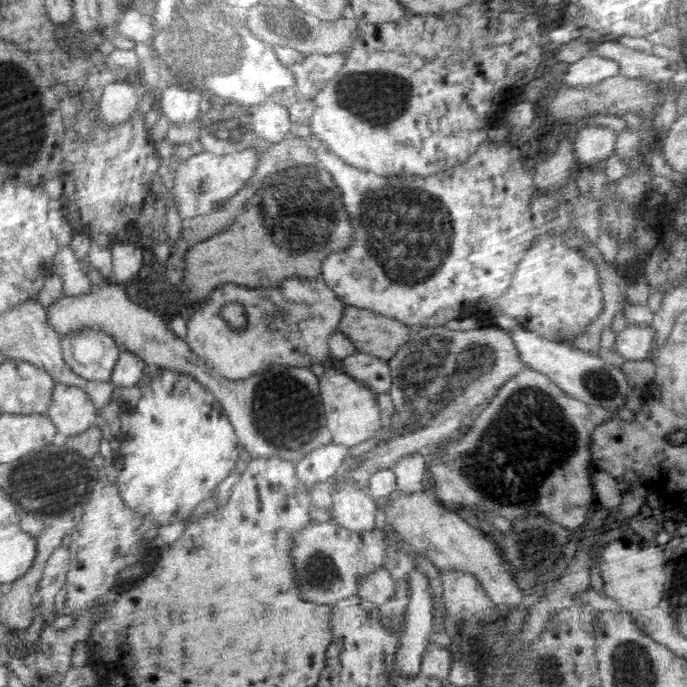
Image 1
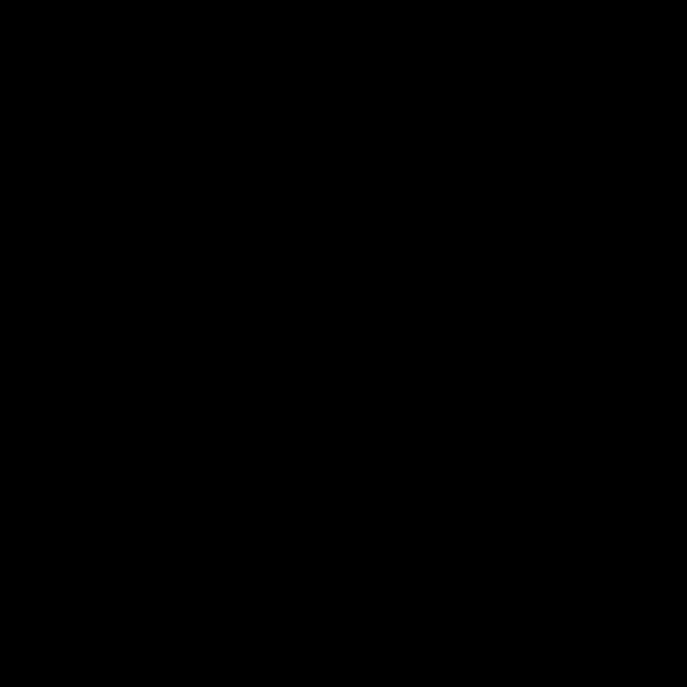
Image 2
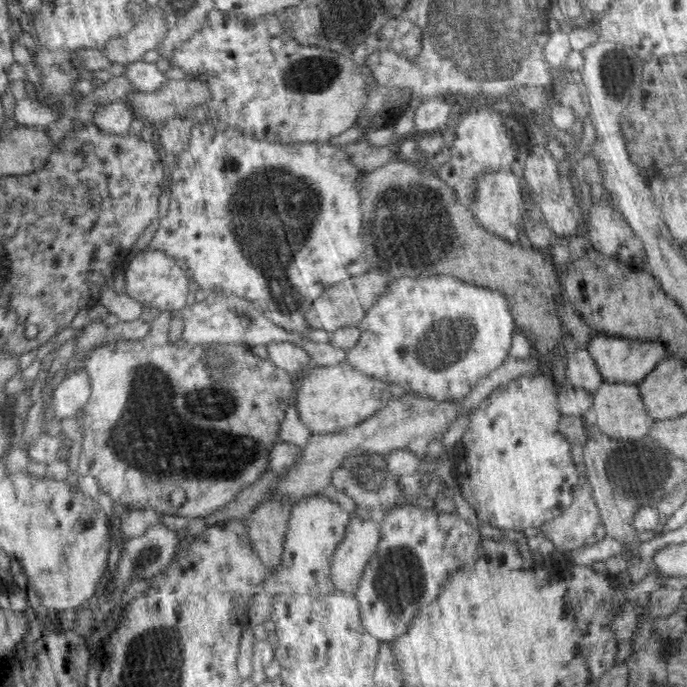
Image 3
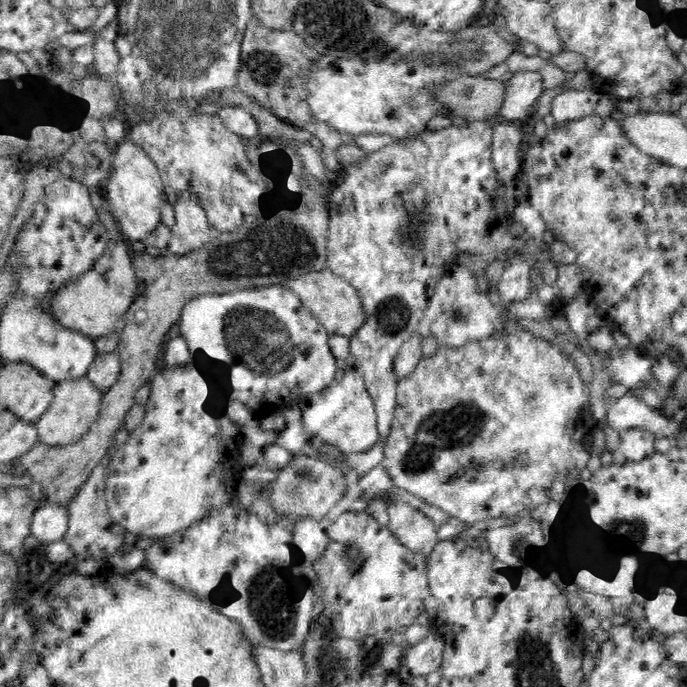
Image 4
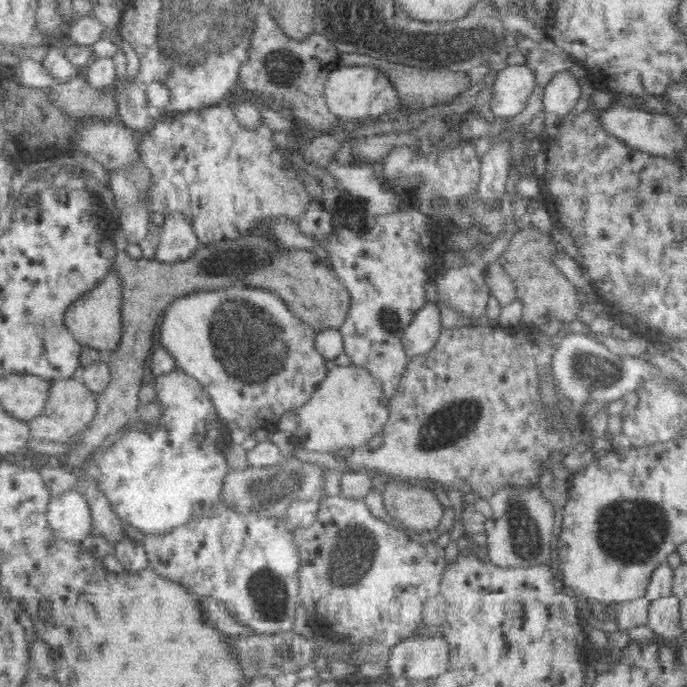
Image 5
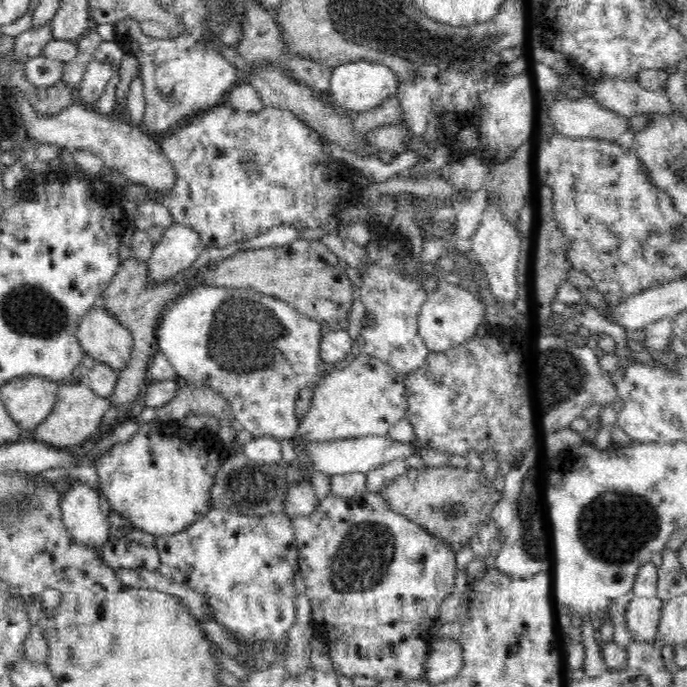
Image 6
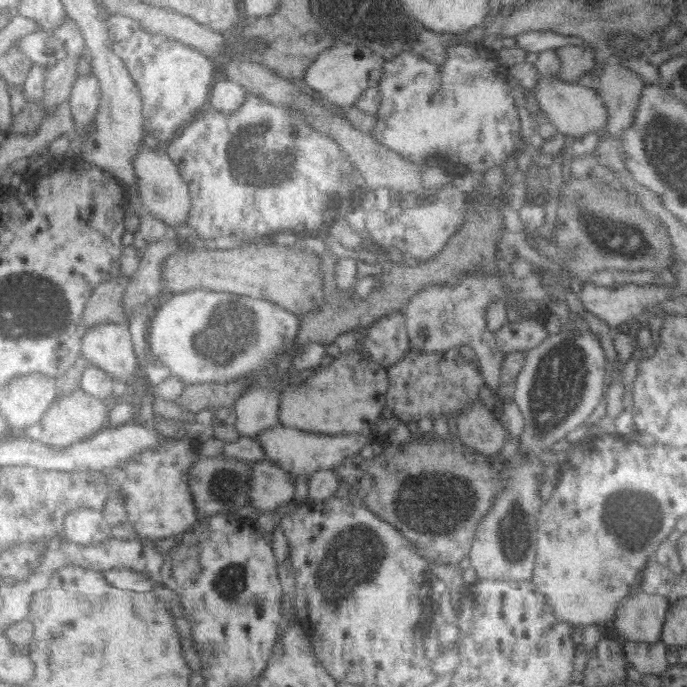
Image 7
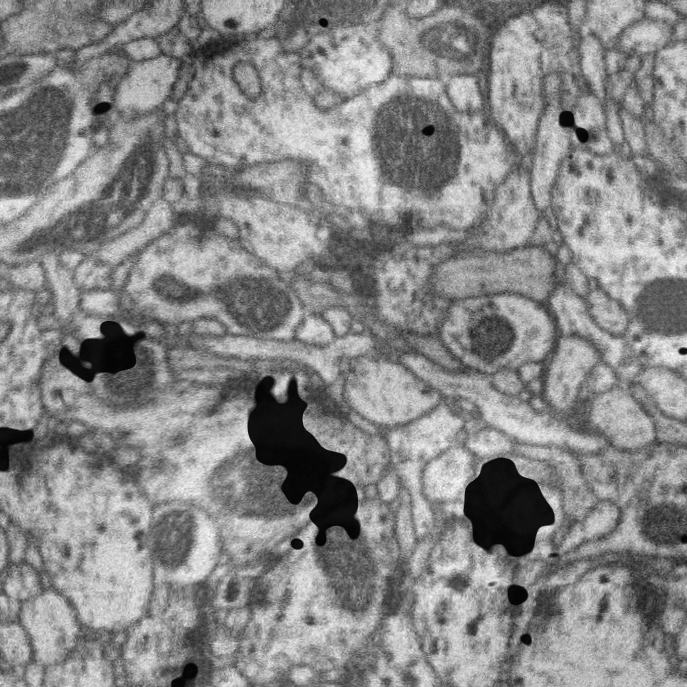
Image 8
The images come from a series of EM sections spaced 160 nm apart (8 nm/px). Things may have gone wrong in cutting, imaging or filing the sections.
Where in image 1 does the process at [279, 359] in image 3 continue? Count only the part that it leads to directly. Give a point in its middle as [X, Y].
[373, 373]

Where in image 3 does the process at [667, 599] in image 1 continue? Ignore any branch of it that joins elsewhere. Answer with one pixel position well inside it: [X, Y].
[8, 596]

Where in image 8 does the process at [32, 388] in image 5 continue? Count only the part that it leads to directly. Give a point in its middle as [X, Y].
[677, 397]

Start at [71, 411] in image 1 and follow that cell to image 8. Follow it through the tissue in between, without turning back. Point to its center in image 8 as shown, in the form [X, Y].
[628, 426]

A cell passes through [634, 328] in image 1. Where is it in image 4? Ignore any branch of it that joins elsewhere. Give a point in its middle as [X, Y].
[482, 436]

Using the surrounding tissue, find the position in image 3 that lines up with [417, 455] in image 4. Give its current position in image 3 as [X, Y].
[259, 426]

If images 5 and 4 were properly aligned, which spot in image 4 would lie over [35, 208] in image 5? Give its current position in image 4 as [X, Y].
[36, 199]

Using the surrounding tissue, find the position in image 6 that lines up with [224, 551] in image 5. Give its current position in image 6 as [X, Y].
[232, 550]

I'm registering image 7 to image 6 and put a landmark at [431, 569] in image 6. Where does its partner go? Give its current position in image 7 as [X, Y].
[418, 570]

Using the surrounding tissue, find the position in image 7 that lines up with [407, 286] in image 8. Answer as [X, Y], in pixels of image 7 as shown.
[297, 287]

